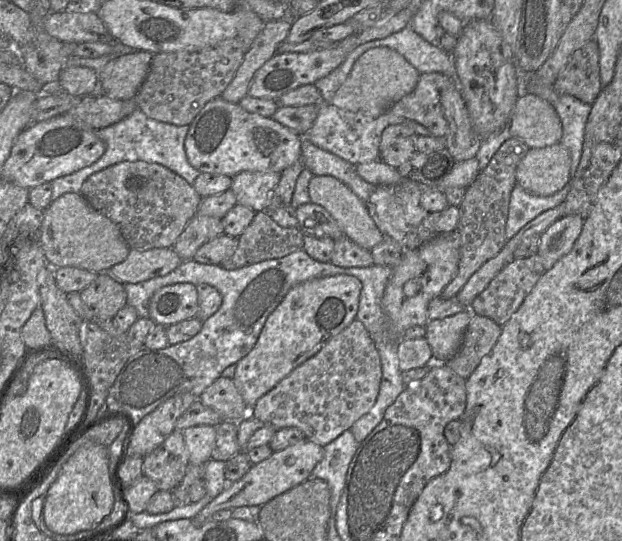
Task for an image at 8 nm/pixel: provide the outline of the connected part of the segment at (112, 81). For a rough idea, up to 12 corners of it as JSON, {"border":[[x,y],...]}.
{"border":[[149,52],[110,60],[97,73],[101,94],[134,99],[149,72]]}

